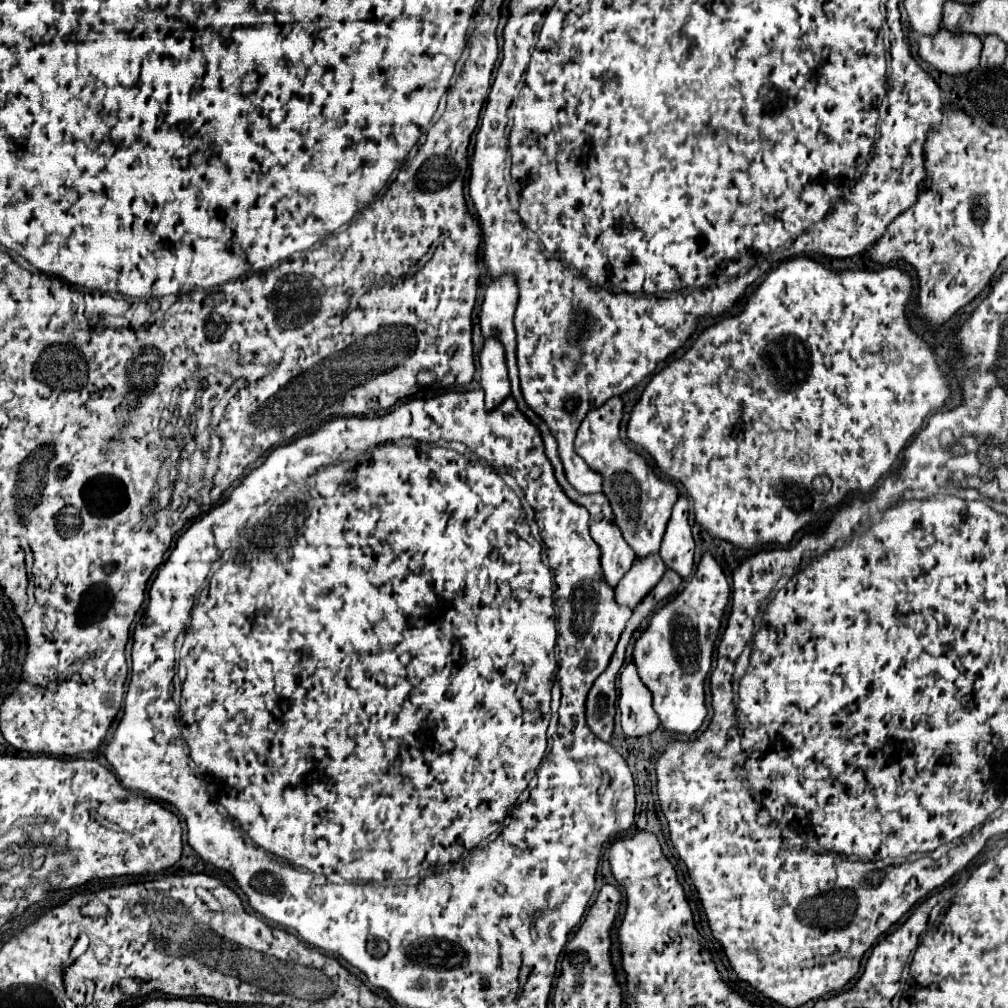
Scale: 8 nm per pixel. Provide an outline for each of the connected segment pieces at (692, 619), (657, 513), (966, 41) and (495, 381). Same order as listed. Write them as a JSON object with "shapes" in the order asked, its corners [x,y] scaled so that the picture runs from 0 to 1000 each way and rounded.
{"shapes":[[[[698,550],[690,569],[683,573],[681,583],[647,609],[643,623],[631,635],[629,655],[635,675],[647,687],[649,704],[657,722],[667,728],[687,730],[702,708],[698,698],[698,675],[706,659],[708,637],[722,593],[724,581],[716,563],[704,550]]],[[[605,395],[599,403],[585,407],[573,425],[569,442],[579,458],[597,472],[597,490],[609,506],[609,518],[631,554],[637,556],[655,546],[661,520],[673,496],[673,486],[665,476],[653,474],[641,456],[615,437],[617,403],[615,395]]],[[[937,30],[929,40],[917,40],[913,36],[911,44],[913,58],[931,71],[950,75],[970,67],[974,52],[974,40],[970,36],[940,36]]],[[[482,337],[476,349],[476,375],[482,389],[482,407],[494,405],[506,393],[506,377],[500,361],[500,345],[494,337]]]]}

